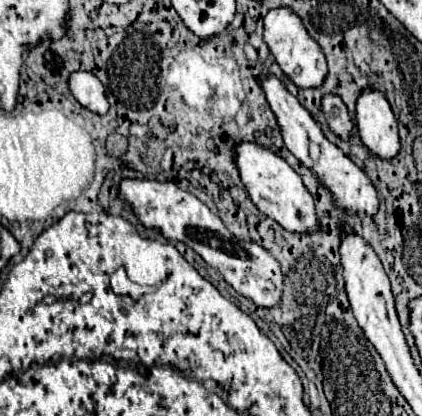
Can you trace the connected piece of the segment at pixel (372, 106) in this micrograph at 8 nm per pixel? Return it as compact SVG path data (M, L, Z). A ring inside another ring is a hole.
M368 89L358 97L356 127L362 143L378 159L394 159L400 153L396 117L380 91Z

